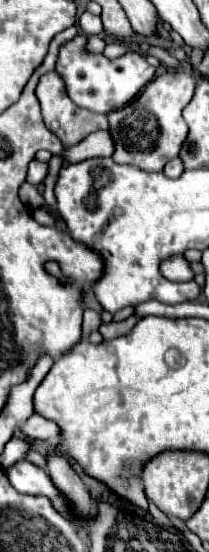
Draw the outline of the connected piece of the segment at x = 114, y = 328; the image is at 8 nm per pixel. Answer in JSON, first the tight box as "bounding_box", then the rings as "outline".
{"bounding_box":[99,314,139,340],"outline":[[[131,314],[129,318],[125,318],[125,320],[121,320],[121,322],[109,322],[109,324],[103,324],[103,326],[99,328],[99,332],[103,334],[105,340],[111,340],[111,338],[117,338],[117,336],[127,334],[127,332],[137,324],[137,320],[139,320],[139,316]]]}

